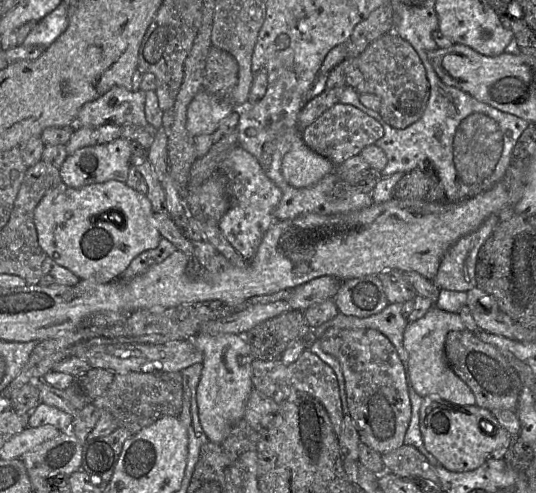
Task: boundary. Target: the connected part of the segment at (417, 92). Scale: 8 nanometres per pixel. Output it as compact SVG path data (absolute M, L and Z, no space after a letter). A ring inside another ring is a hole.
M389 32L373 41L356 60L363 81L355 88L361 94L380 97L379 114L383 121L396 129L404 129L421 118L426 108L430 87L425 68L413 47L404 39Z

